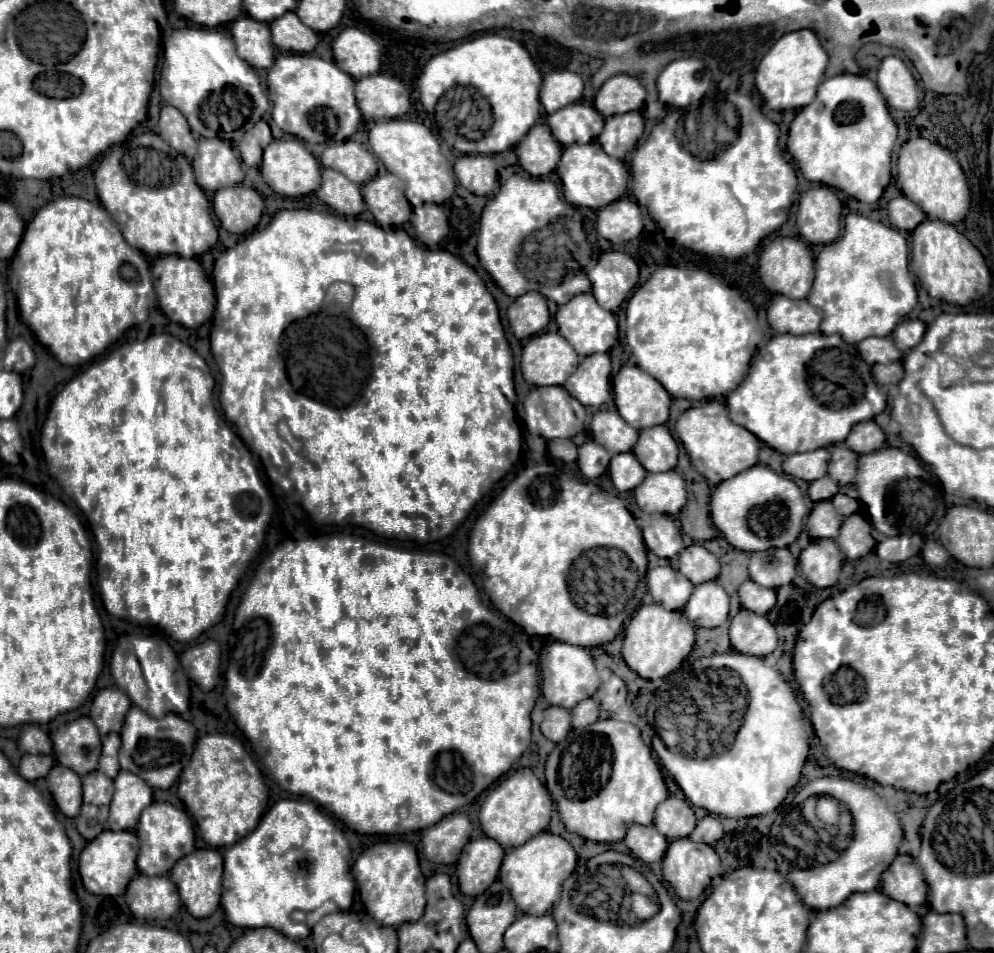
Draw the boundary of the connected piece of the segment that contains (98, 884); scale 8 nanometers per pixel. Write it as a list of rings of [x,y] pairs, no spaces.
[[[129,830],[101,832],[95,840],[91,840],[83,848],[79,856],[79,874],[81,874],[83,886],[91,894],[101,894],[101,896],[123,894],[131,878],[137,874],[137,866],[135,866],[137,852],[139,852],[139,838],[135,836],[135,832]]]

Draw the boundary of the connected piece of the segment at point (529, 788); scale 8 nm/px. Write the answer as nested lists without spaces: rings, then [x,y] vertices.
[[[519,768],[511,776],[499,780],[495,786],[489,788],[479,810],[479,822],[489,838],[497,840],[499,844],[503,844],[505,850],[509,850],[513,846],[525,844],[531,836],[537,836],[539,832],[547,830],[551,812],[553,800],[547,788],[529,768]]]

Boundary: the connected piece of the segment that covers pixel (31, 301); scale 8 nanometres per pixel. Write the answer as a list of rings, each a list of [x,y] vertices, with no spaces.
[[[75,196],[59,197],[39,208],[26,229],[11,261],[11,274],[18,280],[16,296],[21,320],[61,364],[73,366],[101,356],[126,330],[148,318],[148,308],[144,307],[153,306],[157,300],[149,276],[143,274],[149,270],[149,262],[145,262],[142,252],[125,242],[119,226],[101,204]]]

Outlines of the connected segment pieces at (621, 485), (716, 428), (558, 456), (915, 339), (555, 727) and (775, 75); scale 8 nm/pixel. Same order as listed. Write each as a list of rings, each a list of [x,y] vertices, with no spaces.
[[[623,452],[623,454],[615,454],[611,458],[609,474],[611,474],[615,488],[619,492],[625,492],[625,490],[637,488],[643,482],[643,478],[647,476],[647,470],[639,464],[639,460],[635,460],[633,452]]]
[[[709,400],[701,406],[685,410],[675,424],[675,432],[685,444],[695,470],[703,474],[711,484],[719,484],[757,464],[757,454],[761,448],[759,438],[747,432],[747,428],[731,422],[725,404],[719,400]]]
[[[551,440],[549,456],[555,460],[563,460],[563,462],[575,462],[577,446],[571,440]]]
[[[907,318],[907,320],[903,320],[901,324],[897,324],[897,328],[893,330],[891,338],[893,338],[895,346],[897,346],[901,352],[907,352],[907,350],[915,348],[915,346],[921,342],[923,334],[925,334],[925,324],[923,324],[921,320],[911,320],[911,318]]]
[[[549,706],[543,712],[543,722],[541,722],[541,732],[547,740],[551,742],[559,742],[567,736],[569,728],[571,728],[571,714],[565,708],[559,706]]]
[[[803,28],[797,32],[789,32],[781,36],[759,62],[757,74],[755,74],[755,86],[763,96],[767,108],[775,112],[799,110],[815,98],[819,84],[825,80],[827,62],[829,62],[829,56],[813,30]]]

